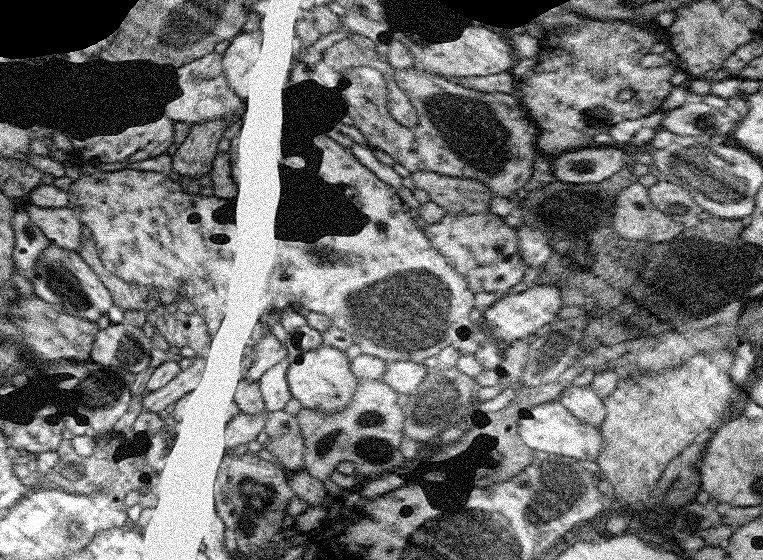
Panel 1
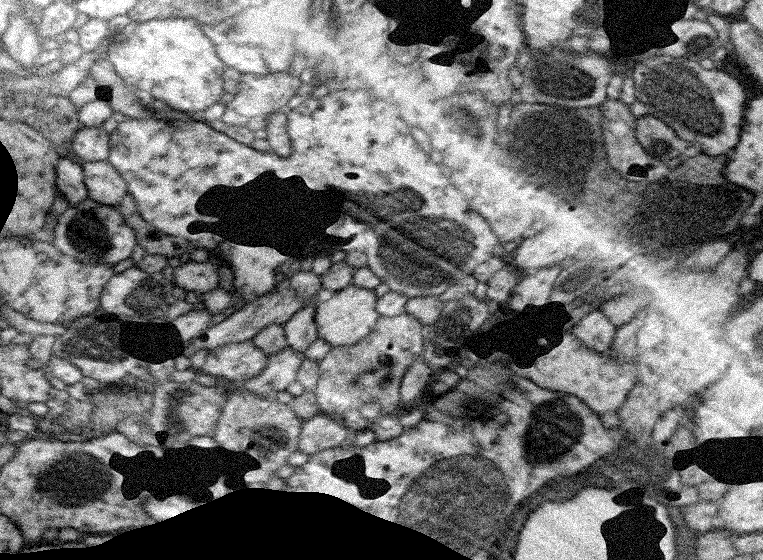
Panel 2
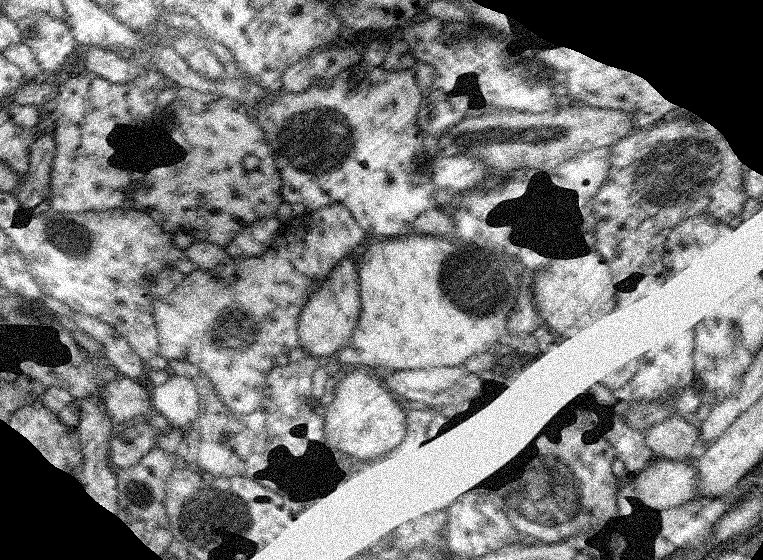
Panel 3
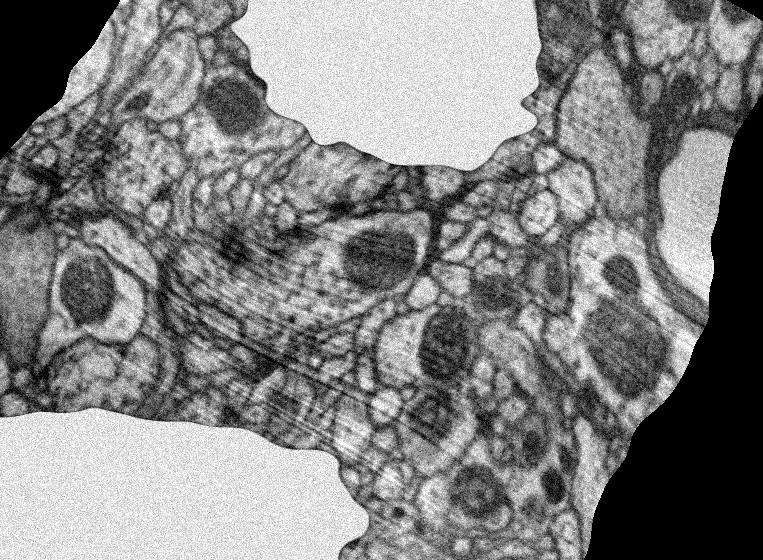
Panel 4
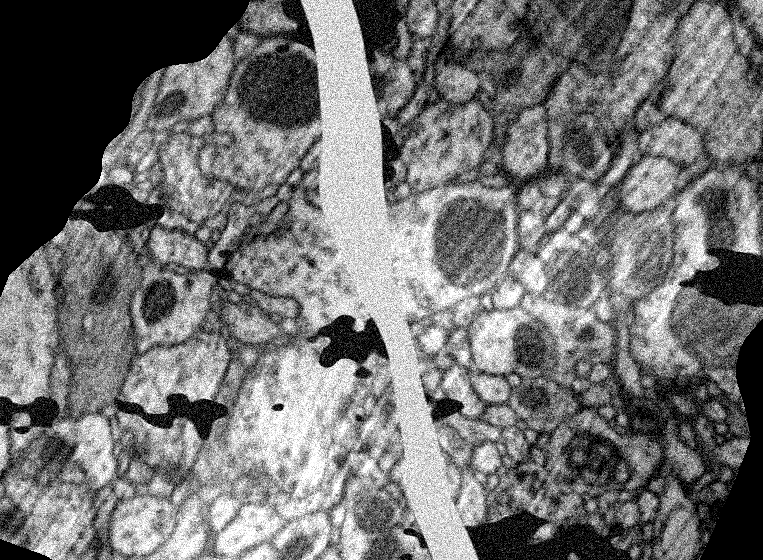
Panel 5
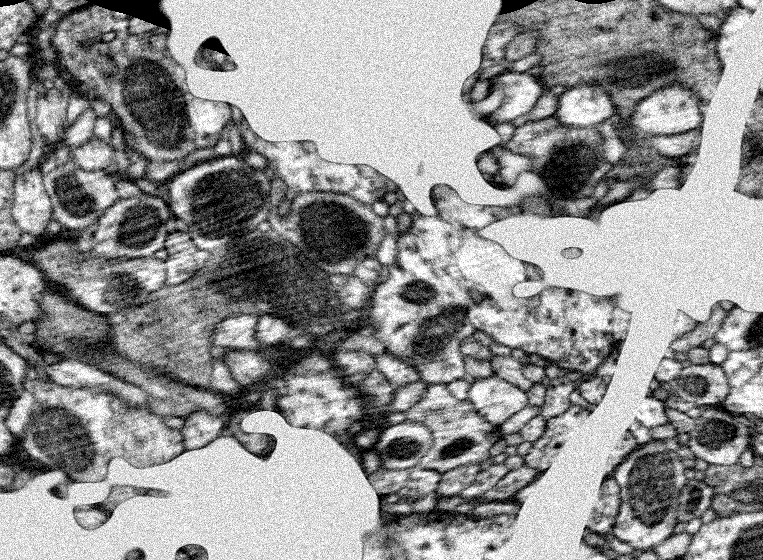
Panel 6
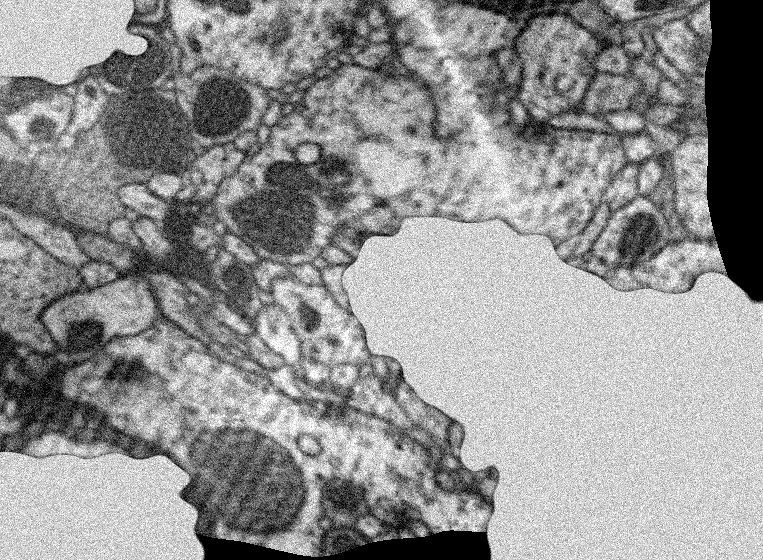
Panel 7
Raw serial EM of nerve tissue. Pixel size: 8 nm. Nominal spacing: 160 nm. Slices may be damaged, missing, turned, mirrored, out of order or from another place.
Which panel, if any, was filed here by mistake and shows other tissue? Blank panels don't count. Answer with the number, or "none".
3

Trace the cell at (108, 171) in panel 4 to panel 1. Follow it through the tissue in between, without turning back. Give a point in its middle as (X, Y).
(359, 52)

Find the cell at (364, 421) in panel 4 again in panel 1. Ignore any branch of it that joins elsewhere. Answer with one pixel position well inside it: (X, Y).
(269, 352)

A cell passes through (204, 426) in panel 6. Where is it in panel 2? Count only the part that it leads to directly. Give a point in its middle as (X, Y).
(595, 330)

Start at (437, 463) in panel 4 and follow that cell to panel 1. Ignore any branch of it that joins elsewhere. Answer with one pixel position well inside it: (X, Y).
(286, 444)

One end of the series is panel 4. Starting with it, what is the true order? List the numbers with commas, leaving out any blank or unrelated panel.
4, 5, 1, 2, 7, 6

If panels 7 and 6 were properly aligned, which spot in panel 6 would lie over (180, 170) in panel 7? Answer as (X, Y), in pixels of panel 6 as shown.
(296, 303)

